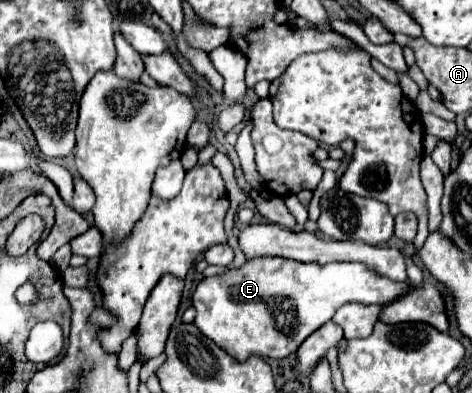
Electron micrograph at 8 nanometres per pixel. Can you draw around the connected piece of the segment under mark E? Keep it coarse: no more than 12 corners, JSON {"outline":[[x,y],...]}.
{"outline":[[281,257],[206,277],[196,327],[238,361],[284,359],[344,303],[416,285]]}

